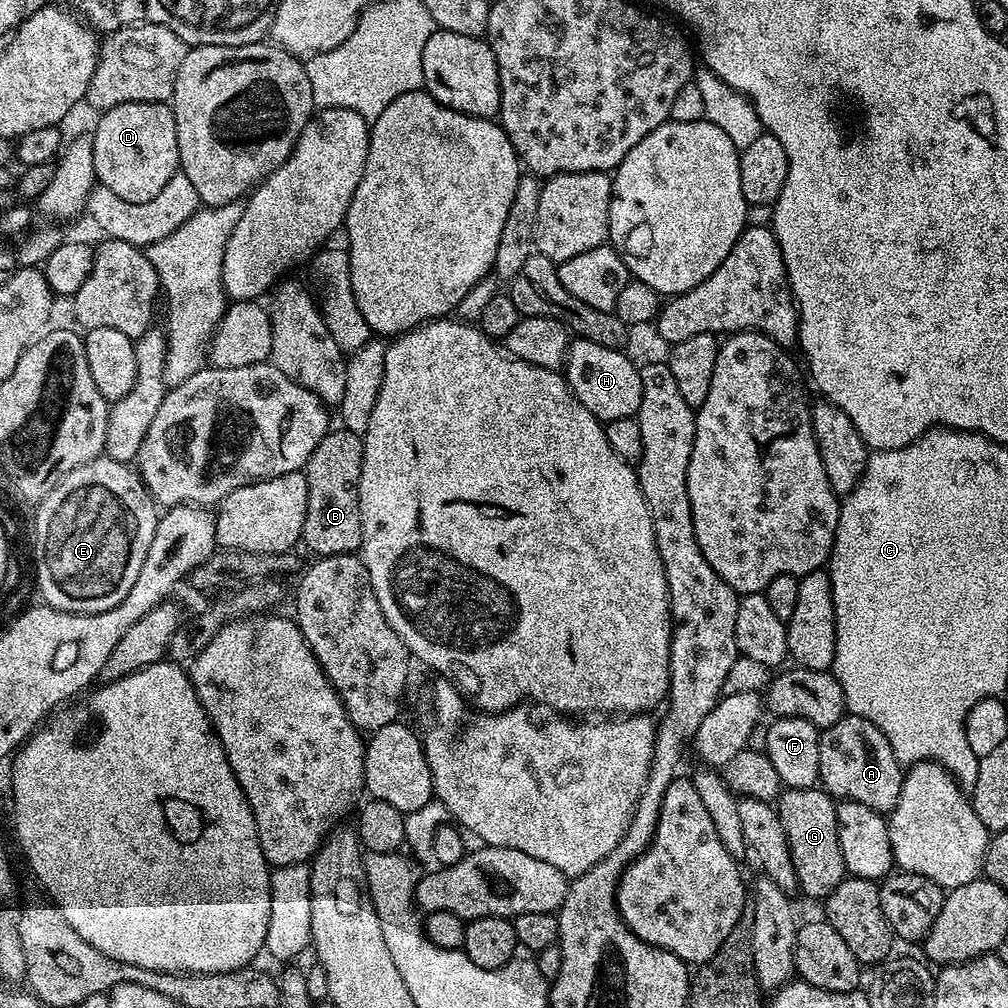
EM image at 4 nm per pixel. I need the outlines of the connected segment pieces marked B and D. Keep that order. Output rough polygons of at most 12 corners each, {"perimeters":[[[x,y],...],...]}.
{"perimeters":[[[329,430],[304,472],[302,544],[360,552],[363,435]],[[167,103],[99,117],[95,179],[130,203],[180,166]]]}

